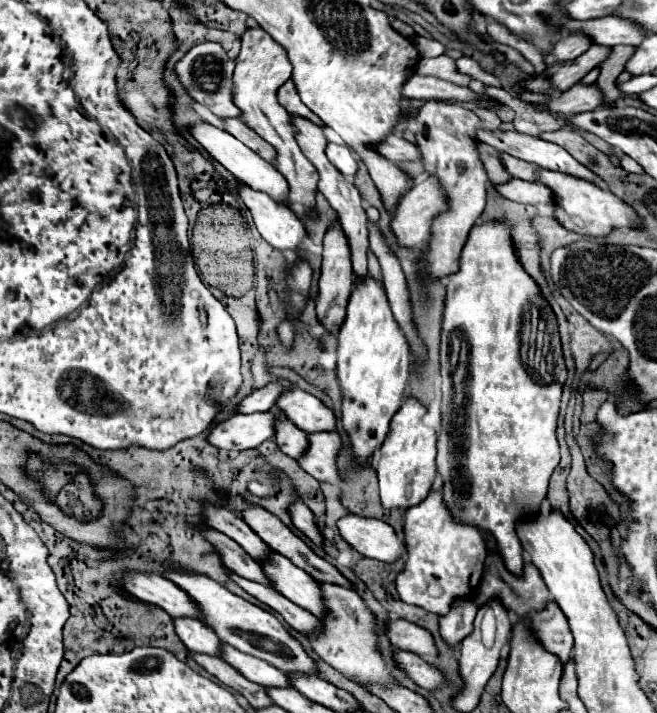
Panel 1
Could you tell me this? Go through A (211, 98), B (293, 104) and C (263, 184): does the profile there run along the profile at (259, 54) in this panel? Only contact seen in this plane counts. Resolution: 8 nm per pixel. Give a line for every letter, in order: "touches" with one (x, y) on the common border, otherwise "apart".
A: touches (233, 90)
B: touches (278, 100)
C: touches (286, 181)

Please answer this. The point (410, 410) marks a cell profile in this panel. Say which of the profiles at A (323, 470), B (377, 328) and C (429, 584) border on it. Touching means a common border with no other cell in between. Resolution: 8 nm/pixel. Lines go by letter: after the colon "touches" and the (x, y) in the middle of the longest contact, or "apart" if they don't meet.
A: apart
B: touches (389, 425)
C: touches (420, 500)

